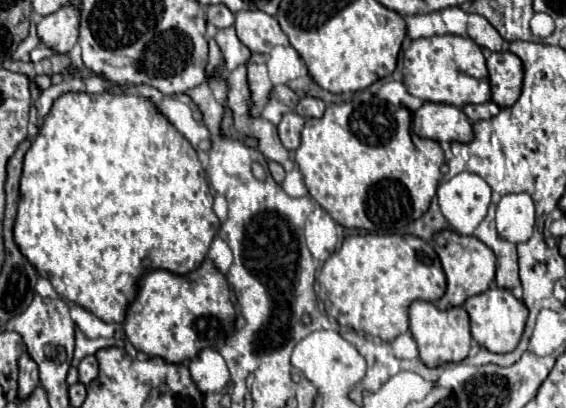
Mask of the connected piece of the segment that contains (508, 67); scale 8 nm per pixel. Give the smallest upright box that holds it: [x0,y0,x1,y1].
[488,53,522,107]

